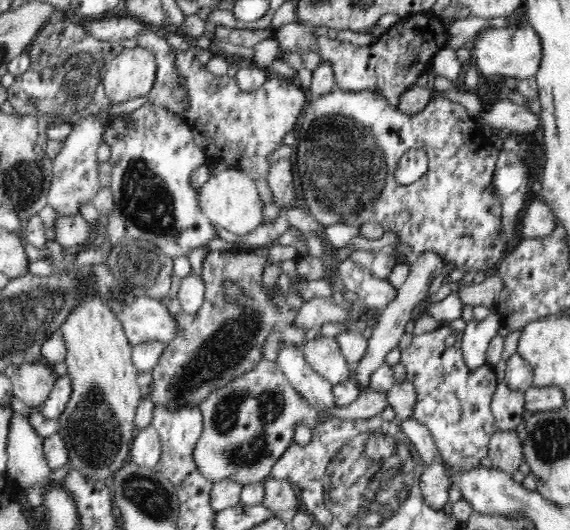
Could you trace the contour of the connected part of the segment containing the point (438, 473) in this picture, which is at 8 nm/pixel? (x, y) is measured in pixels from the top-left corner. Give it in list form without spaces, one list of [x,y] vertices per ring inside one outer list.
[[[437,459],[424,469],[420,477],[424,502],[433,509],[443,510],[449,501],[451,479],[447,476],[445,467]]]

